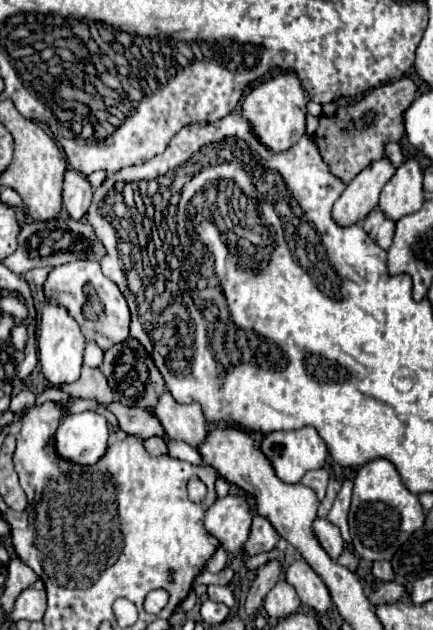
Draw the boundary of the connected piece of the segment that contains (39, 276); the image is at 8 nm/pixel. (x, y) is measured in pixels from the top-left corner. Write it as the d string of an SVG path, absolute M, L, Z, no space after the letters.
M46 266L46 268L36 268L36 270L26 272L26 274L24 274L24 278L28 280L28 284L32 284L32 282L34 282L34 284L40 288L40 286L46 282L46 276L48 276L48 272L50 272L50 270L52 270L52 268L48 268L48 266Z

